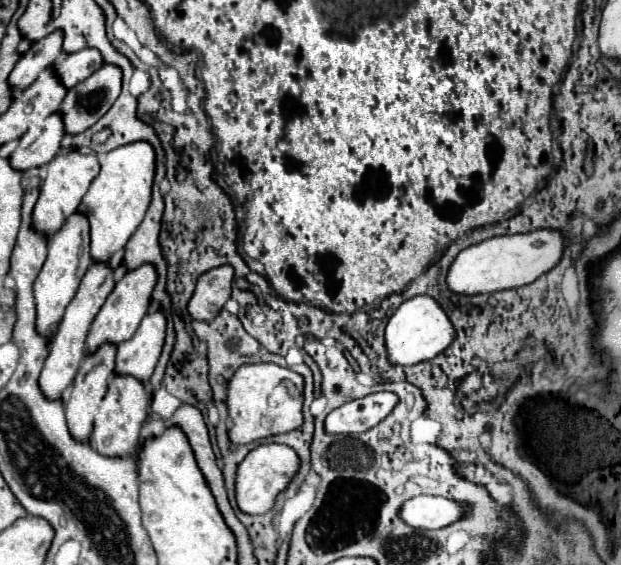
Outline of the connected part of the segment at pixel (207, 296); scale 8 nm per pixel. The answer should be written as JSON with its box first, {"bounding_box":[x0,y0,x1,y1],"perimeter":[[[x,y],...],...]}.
{"bounding_box":[187,266,233,320],"perimeter":[[[219,266],[199,276],[195,292],[187,304],[189,316],[193,320],[215,318],[231,296],[231,280],[233,280],[231,266]]]}

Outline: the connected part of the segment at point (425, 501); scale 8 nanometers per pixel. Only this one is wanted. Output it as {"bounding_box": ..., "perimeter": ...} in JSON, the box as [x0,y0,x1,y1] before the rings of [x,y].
{"bounding_box":[397,496,465,528],"perimeter":[[[415,496],[403,502],[397,516],[413,528],[443,528],[463,516],[465,506],[441,496]]]}

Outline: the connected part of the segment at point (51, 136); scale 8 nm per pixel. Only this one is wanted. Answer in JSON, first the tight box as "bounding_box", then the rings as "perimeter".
{"bounding_box":[9,112,65,172],"perimeter":[[[55,112],[51,114],[51,118],[45,118],[41,124],[33,126],[19,140],[17,150],[9,156],[11,168],[23,172],[29,168],[39,168],[39,166],[49,164],[61,150],[63,136],[65,132],[63,132],[61,114]]]}

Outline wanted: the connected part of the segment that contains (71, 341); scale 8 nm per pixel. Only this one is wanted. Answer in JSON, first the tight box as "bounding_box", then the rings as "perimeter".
{"bounding_box":[39,262,115,400],"perimeter":[[[95,262],[89,266],[87,274],[83,276],[79,290],[75,294],[75,298],[71,300],[71,304],[65,310],[65,316],[57,328],[57,334],[51,338],[49,344],[49,356],[43,364],[41,376],[39,376],[39,390],[43,392],[45,398],[49,400],[59,400],[65,392],[65,388],[73,382],[81,360],[83,360],[83,346],[85,346],[85,338],[87,338],[87,330],[95,318],[95,314],[101,310],[105,298],[111,294],[115,282],[113,282],[113,270],[109,268],[107,262]]]}

